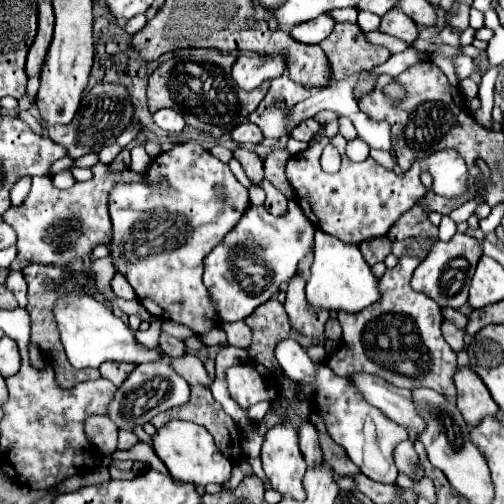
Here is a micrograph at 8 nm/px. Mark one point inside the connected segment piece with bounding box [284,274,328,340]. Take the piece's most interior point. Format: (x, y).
(310, 323)

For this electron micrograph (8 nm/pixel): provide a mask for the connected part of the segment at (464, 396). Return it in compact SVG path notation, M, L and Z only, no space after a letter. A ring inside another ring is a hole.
M458 368L454 374L454 384L458 390L458 410L470 428L484 416L494 416L498 412L498 404L492 400L486 384L472 368Z

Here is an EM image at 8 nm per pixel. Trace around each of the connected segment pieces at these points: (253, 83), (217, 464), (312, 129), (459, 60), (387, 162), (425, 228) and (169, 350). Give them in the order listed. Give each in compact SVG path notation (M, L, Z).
M242 54L236 58L236 62L232 66L234 82L246 92L254 90L264 80L272 80L276 76L282 76L284 72L286 72L284 56Z
M172 420L164 428L156 432L152 438L154 450L158 458L166 464L170 474L182 482L192 482L192 484L224 484L230 480L232 474L232 464L222 452L216 448L212 436L206 432L206 428L194 424L194 422L180 422Z
M304 120L302 124L298 124L294 130L292 130L292 138L294 140L302 140L302 142L308 142L308 140L312 140L318 132L320 132L320 128L322 128L322 124L320 122L316 122L316 120Z
M456 56L456 58L454 58L454 66L456 66L456 72L458 72L460 80L462 80L462 78L468 78L470 74L476 72L476 64L474 64L474 60L468 58L468 56Z
M372 150L372 152L370 152L370 158L374 158L374 160L376 160L380 166L384 166L384 168L388 168L388 170L392 170L392 168L394 168L394 160L392 160L390 152Z
M416 204L406 216L402 216L392 230L388 232L390 240L404 240L404 238L438 238L438 226L434 226L428 218L428 212Z
M162 332L162 336L160 336L160 350L166 352L168 356L172 356L172 358L180 358L180 356L186 354L186 344L182 340Z

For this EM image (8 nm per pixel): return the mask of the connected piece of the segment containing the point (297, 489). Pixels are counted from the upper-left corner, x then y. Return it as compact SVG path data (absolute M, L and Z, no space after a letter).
M282 422L268 430L262 444L262 468L274 490L282 496L304 500L302 478L306 460L298 448L298 432L292 424Z

